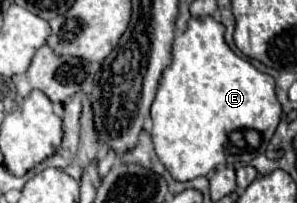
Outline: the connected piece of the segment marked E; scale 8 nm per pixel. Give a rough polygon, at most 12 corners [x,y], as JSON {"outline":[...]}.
{"outline":[[213,16],[173,40],[151,138],[179,182],[263,154],[273,76]]}

